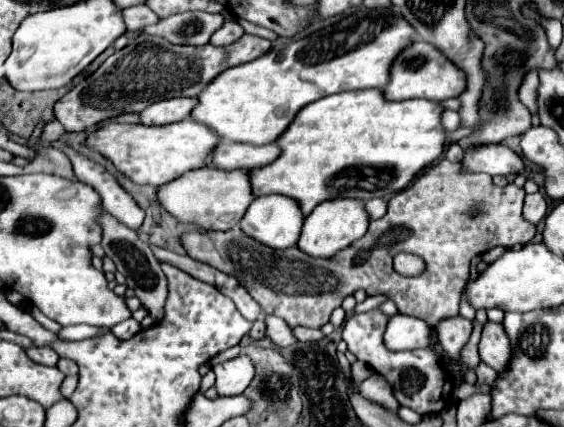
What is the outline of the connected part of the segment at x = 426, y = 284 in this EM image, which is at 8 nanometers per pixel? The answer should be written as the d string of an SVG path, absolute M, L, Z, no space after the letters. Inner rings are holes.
M441 159L389 201L387 215L371 221L363 239L357 239L331 259L311 257L297 247L271 249L243 235L239 227L229 231L183 233L181 245L195 261L233 275L257 299L265 313L285 319L291 327L321 329L329 323L333 309L341 307L341 301L357 289L365 289L367 295L385 293L397 303L399 313L423 319L435 327L441 319L459 315L461 293L475 255L497 245L527 245L535 237L535 225L527 223L522 215L525 195L523 187L513 183L495 187L489 175L467 173L461 171L461 165ZM473 203L481 203L483 213L479 217L467 215ZM401 251L423 257L427 263L425 273L417 277L397 275L393 257Z

